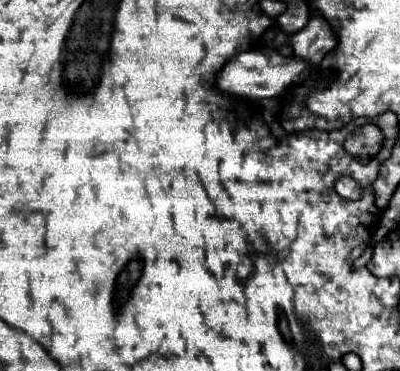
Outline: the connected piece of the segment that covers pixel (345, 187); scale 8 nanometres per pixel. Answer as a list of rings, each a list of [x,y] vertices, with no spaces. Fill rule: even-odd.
[[[340,178],[338,182],[336,182],[336,192],[342,196],[342,198],[346,198],[346,200],[356,200],[356,198],[360,198],[360,192],[362,192],[362,188],[356,184],[356,182],[352,182],[352,178]]]

